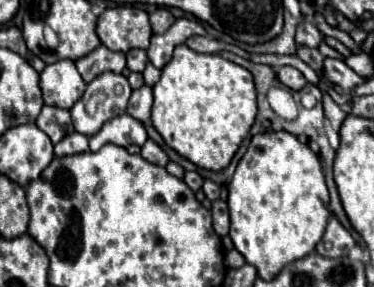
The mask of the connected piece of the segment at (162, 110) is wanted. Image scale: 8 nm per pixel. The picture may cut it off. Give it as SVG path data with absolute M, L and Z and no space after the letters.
M185 44L175 48L171 62L161 70L161 80L153 86L153 94L151 122L163 142L195 166L213 172L229 166L257 114L255 86L249 70L219 54L199 54Z

